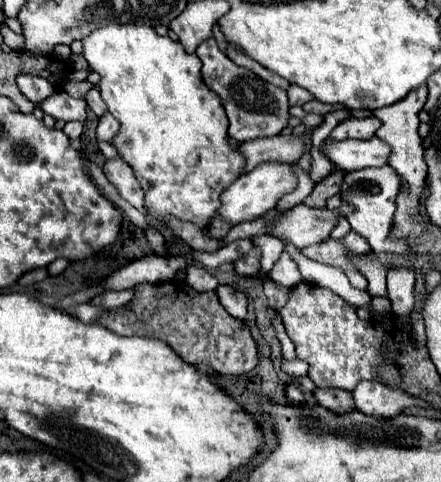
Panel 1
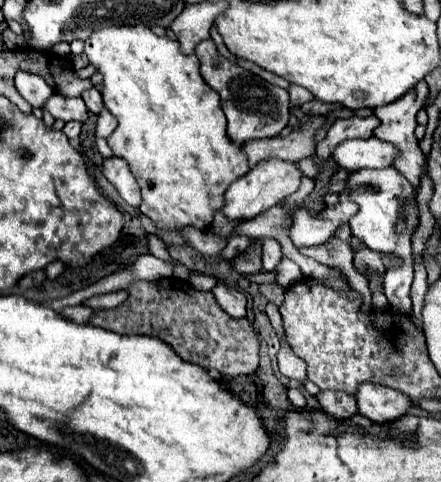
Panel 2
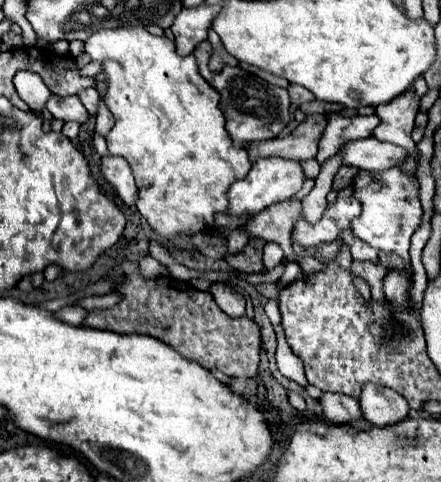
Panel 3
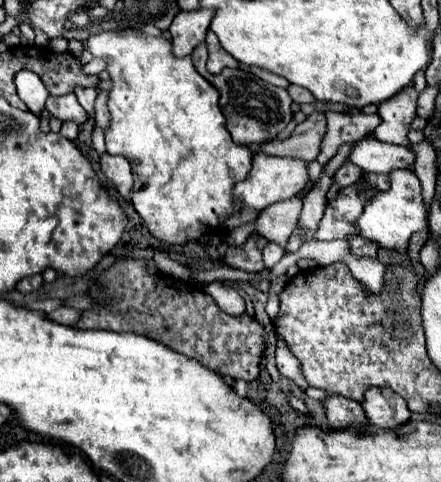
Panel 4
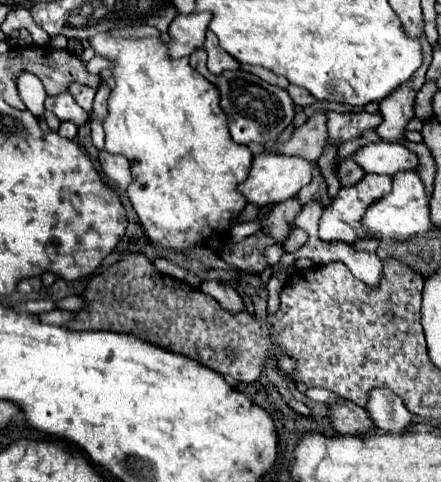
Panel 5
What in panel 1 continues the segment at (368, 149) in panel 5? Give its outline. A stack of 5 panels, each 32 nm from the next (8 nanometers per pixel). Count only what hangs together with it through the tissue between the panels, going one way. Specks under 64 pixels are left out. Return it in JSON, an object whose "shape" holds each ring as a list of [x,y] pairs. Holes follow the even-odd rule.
{"shape":[[[326,138],[322,142],[322,154],[338,168],[338,170],[360,170],[368,166],[384,166],[388,164],[388,144],[378,140],[332,140]]]}

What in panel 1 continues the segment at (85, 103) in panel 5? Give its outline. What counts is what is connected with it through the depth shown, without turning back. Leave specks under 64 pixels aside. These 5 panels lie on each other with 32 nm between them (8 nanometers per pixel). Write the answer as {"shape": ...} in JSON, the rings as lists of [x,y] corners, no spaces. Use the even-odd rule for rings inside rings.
{"shape":[[[92,88],[90,92],[88,92],[88,96],[86,96],[86,102],[88,102],[88,106],[92,108],[92,112],[100,118],[100,116],[104,116],[106,112],[108,112],[108,108],[106,108],[106,104],[104,104],[104,100],[100,98],[100,92],[98,92],[98,88]]]}

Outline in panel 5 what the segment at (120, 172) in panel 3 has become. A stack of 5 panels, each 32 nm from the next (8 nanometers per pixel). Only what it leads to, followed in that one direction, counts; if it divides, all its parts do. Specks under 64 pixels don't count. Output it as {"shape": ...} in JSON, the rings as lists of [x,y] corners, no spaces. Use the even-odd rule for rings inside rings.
{"shape":[[[100,152],[100,166],[106,178],[118,188],[120,194],[126,194],[128,186],[132,184],[132,174],[130,174],[130,164],[124,156],[114,156],[108,152]]]}

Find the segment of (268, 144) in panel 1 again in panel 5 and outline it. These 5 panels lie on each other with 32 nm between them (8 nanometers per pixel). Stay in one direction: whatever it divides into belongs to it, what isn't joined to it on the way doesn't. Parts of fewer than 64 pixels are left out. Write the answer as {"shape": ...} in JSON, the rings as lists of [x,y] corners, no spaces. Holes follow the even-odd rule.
{"shape":[[[316,112],[302,126],[298,126],[294,130],[294,134],[288,142],[284,142],[284,144],[276,142],[276,144],[268,146],[266,150],[274,152],[274,154],[284,154],[284,156],[300,156],[304,160],[316,162],[324,148],[324,140],[328,140],[326,116],[324,116],[324,112]]]}

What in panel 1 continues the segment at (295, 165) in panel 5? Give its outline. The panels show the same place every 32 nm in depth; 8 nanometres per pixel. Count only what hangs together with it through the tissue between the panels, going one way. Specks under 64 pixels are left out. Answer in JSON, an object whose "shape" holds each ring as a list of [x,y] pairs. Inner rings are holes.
{"shape":[[[264,162],[264,164],[258,164],[252,172],[248,174],[242,174],[238,176],[230,188],[226,188],[220,196],[220,210],[218,210],[218,216],[228,222],[230,226],[236,226],[240,222],[248,222],[248,220],[256,220],[256,218],[262,218],[268,210],[272,210],[276,206],[276,202],[288,194],[290,190],[294,190],[296,186],[296,178],[294,174],[290,172],[290,166],[288,164],[276,164],[276,162]]]}

